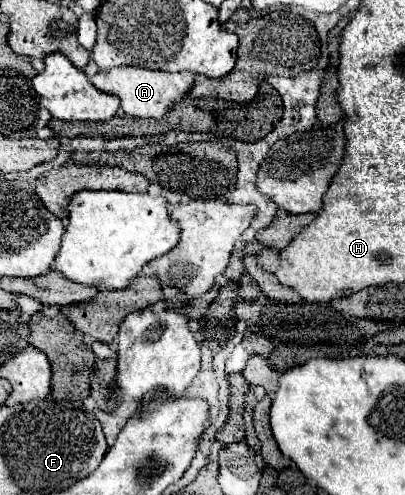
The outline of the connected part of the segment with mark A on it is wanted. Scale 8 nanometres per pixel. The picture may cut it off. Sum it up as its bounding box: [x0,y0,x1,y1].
[92,66,194,118]

